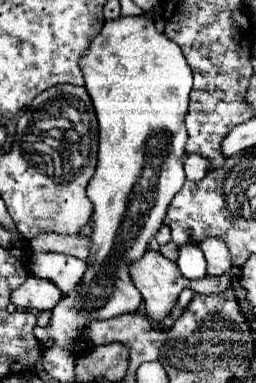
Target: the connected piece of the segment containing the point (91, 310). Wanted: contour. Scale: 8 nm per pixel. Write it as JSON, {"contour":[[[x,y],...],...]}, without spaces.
{"contour":[[[121,16],[117,20],[107,20],[101,32],[93,38],[87,52],[81,56],[81,72],[85,78],[85,90],[91,96],[95,114],[99,120],[99,162],[95,176],[87,186],[87,196],[93,202],[93,232],[91,232],[91,254],[87,258],[87,272],[81,284],[51,310],[51,326],[35,328],[35,338],[39,342],[53,338],[55,346],[73,352],[87,320],[105,320],[125,312],[137,312],[143,298],[129,276],[129,264],[139,260],[149,248],[149,240],[157,234],[163,224],[167,206],[173,196],[181,190],[185,182],[183,160],[185,160],[185,114],[189,106],[189,92],[193,84],[193,74],[183,58],[181,48],[167,36],[157,32],[153,18],[141,16]]]}

